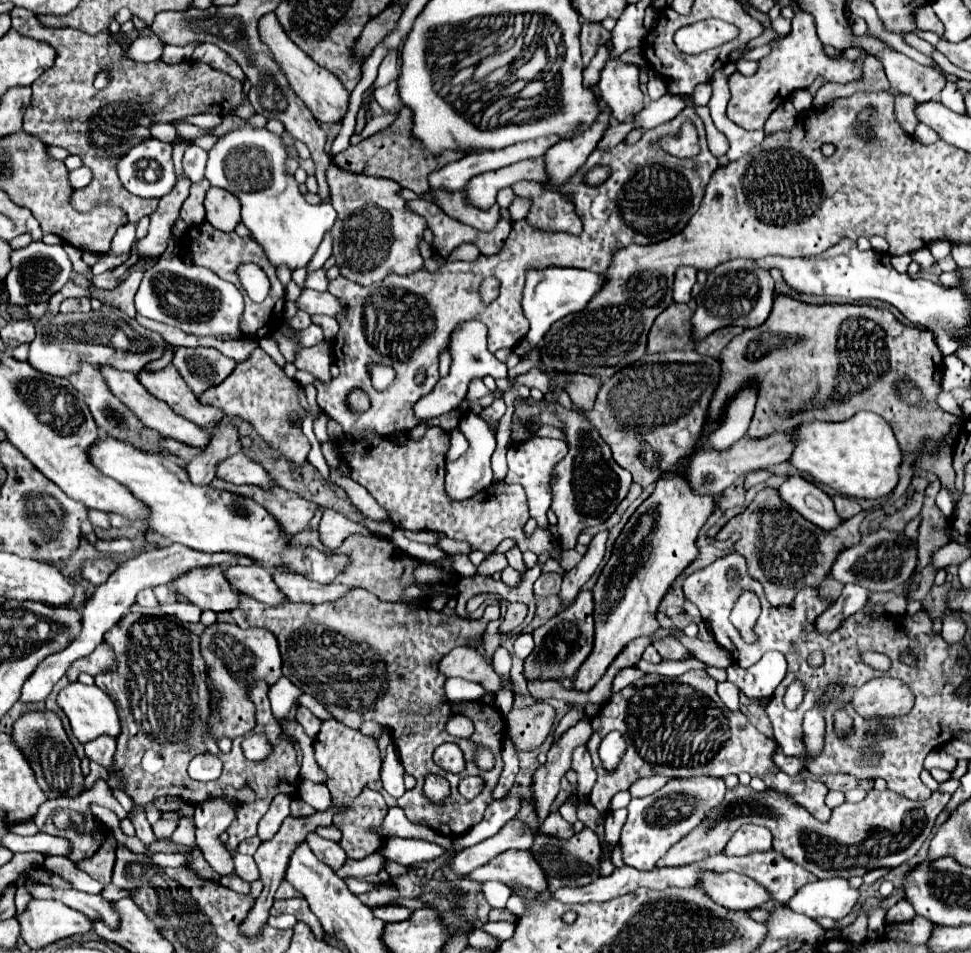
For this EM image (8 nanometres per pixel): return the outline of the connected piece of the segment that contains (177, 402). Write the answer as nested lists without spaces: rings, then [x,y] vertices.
[[[173,364],[161,370],[147,370],[143,368],[139,374],[139,382],[159,400],[167,402],[179,416],[191,420],[197,426],[213,426],[223,414],[213,408],[205,406],[197,400],[197,396],[187,388],[179,372]]]

